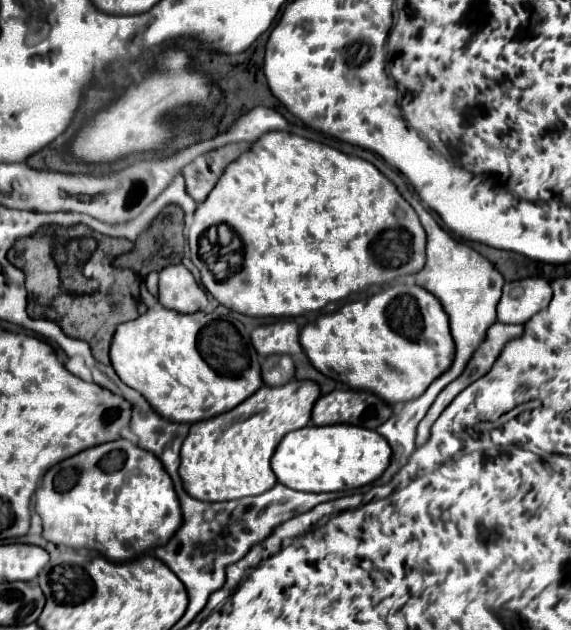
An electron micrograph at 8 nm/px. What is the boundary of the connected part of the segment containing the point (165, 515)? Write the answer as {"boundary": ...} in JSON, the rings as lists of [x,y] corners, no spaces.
{"boundary":[[[127,439],[85,449],[51,467],[35,491],[35,511],[43,519],[43,537],[47,541],[73,549],[93,549],[113,563],[127,563],[163,547],[183,525],[183,511],[165,467],[151,451]]]}

